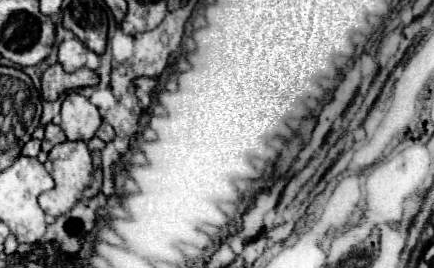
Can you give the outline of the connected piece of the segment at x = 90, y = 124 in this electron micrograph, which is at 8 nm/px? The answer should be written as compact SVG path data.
M70 92L66 100L62 102L60 112L60 128L64 130L68 140L90 140L94 138L98 126L102 124L102 118L98 114L98 108L84 98L82 94Z

